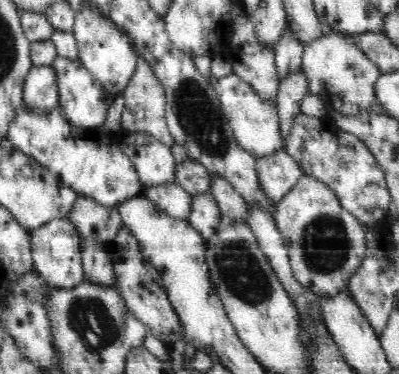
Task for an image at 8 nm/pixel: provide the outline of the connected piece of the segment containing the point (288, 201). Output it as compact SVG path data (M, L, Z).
M304 175L277 203L274 221L286 243L294 276L301 285L320 297L333 297L348 288L351 275L366 256L366 231L341 207L332 189Z

